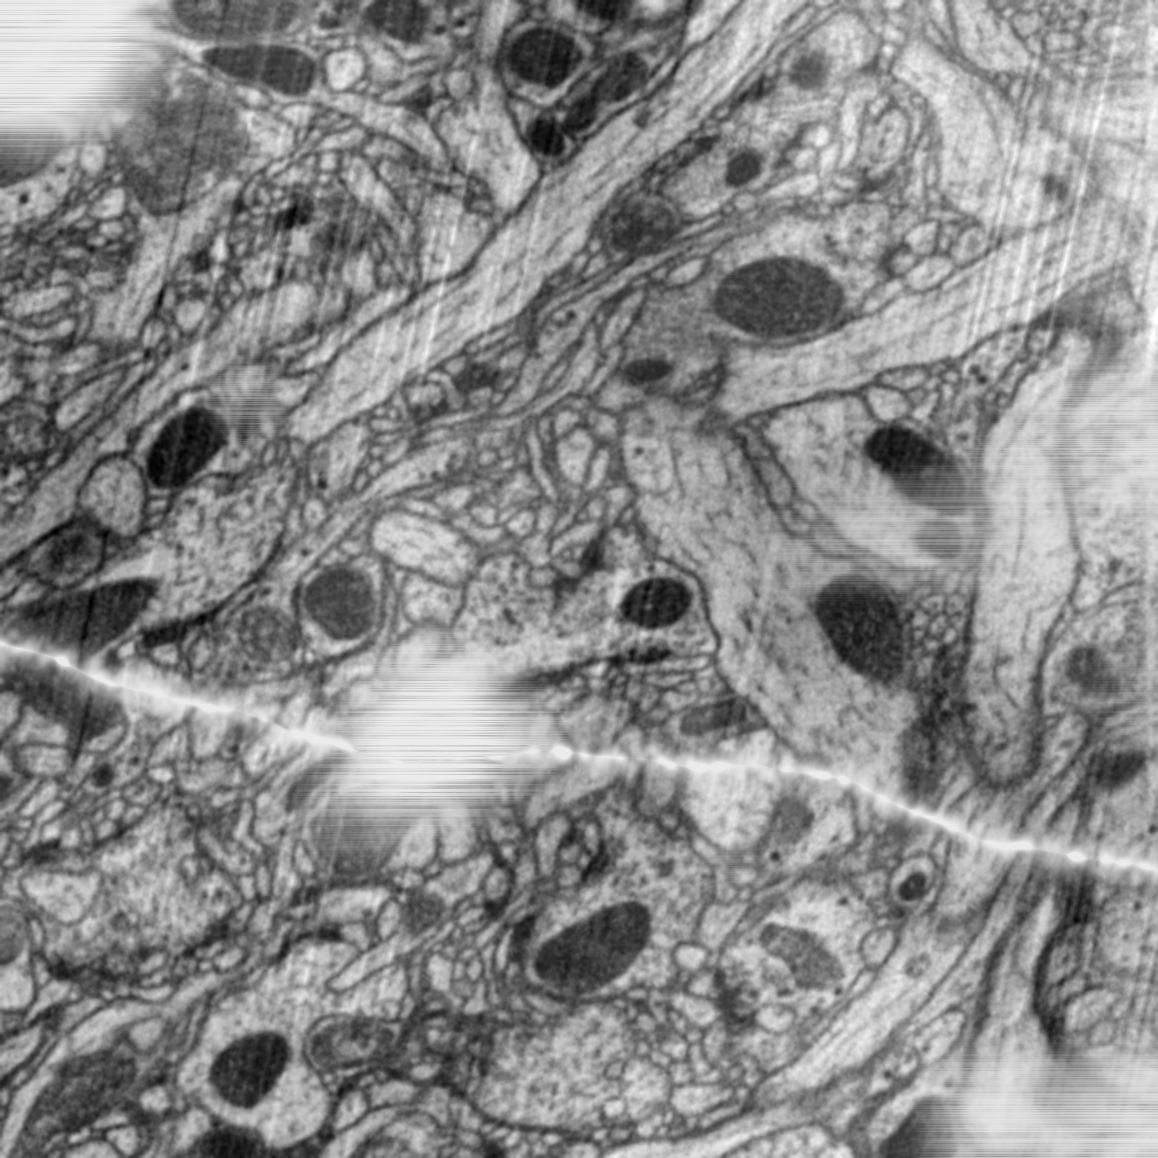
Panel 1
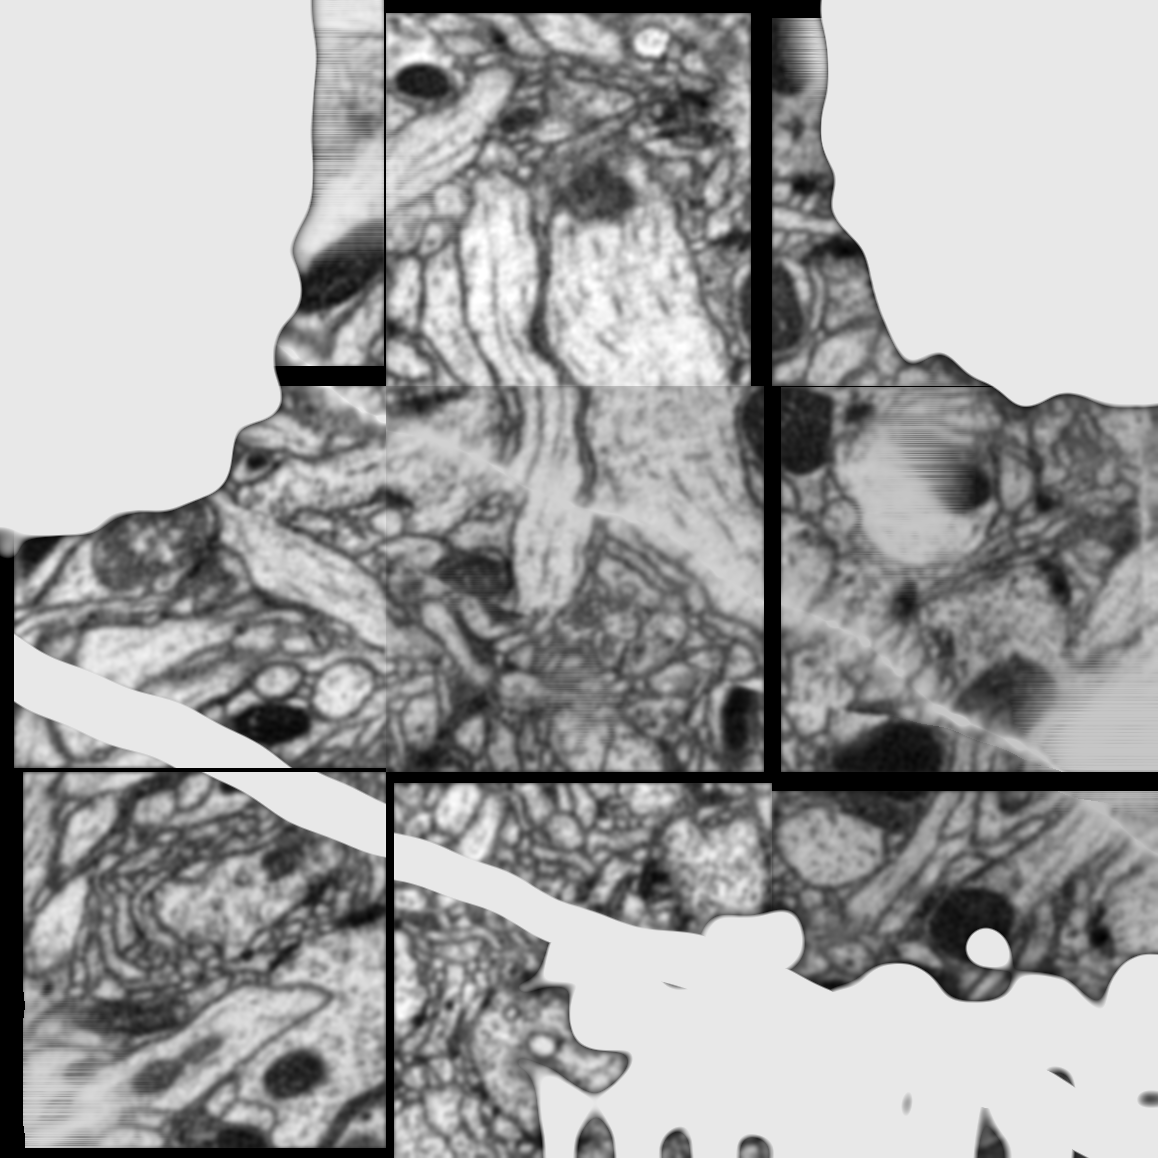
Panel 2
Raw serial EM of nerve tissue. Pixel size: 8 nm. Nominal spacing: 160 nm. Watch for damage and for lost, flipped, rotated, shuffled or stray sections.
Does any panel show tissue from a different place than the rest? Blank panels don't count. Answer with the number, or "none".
none

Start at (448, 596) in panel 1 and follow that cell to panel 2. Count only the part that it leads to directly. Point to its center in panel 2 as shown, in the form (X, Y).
(472, 534)

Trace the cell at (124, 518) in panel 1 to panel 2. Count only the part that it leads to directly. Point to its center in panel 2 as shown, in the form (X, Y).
(287, 564)

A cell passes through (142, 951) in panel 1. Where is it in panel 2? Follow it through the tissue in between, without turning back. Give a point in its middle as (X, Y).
(216, 910)

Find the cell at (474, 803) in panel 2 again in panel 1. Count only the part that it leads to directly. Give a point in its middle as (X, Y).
(417, 848)

